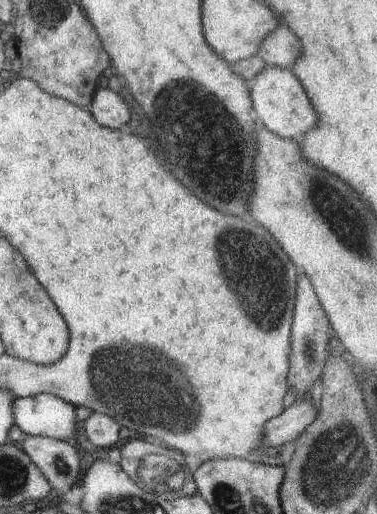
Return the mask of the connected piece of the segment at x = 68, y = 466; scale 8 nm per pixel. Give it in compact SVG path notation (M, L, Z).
M28 435L20 448L30 456L58 497L80 482L80 460L77 450L68 441Z

